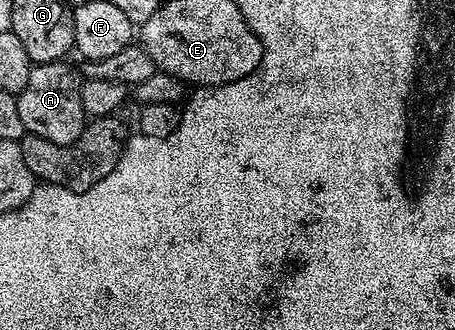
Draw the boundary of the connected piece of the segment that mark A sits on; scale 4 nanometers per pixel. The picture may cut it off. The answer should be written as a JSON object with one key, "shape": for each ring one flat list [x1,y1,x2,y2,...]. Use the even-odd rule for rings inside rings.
{"shape":[[66,61,33,64,28,77,28,85,24,85,22,92,16,97,20,109,20,121,24,121,26,132,36,137,44,137,44,141,52,141,56,145,75,143,88,122,84,100,81,96,83,76,77,66,69,67,68,64,69,62]]}

